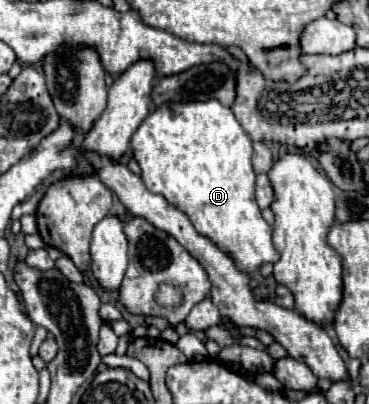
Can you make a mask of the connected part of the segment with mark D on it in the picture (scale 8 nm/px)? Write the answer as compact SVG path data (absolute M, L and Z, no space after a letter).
M168 101L142 121L130 143L146 187L152 193L164 195L174 207L184 211L196 231L228 251L242 271L254 273L262 263L276 263L280 259L280 253L272 245L272 227L262 219L254 199L256 175L250 163L252 139L236 121L230 107L220 105L220 101Z

